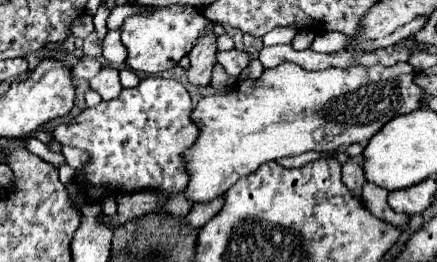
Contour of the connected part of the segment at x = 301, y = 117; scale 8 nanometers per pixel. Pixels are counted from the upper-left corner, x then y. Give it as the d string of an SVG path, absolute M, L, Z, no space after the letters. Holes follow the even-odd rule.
M284 62L276 68L264 70L258 80L244 80L224 94L202 98L192 112L194 122L200 126L200 138L186 152L186 166L190 174L186 188L188 200L196 204L210 202L232 188L238 178L248 176L260 164L282 156L294 156L306 150L338 150L340 146L354 142L368 142L394 116L408 114L420 106L420 88L414 86L412 78L414 68L408 62L394 64L392 68L376 64L372 68L326 68L324 72L308 72L298 64ZM334 100L338 100L338 106L332 106Z

